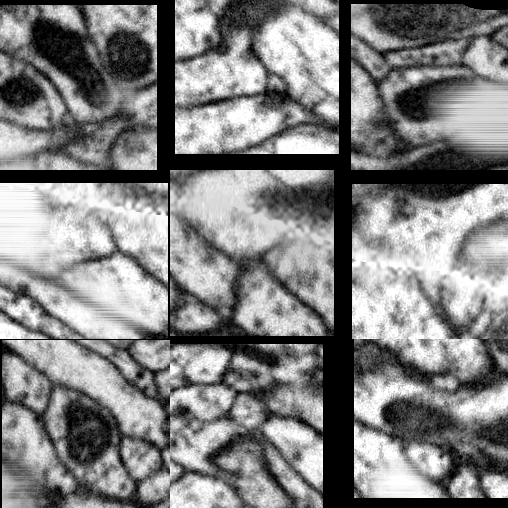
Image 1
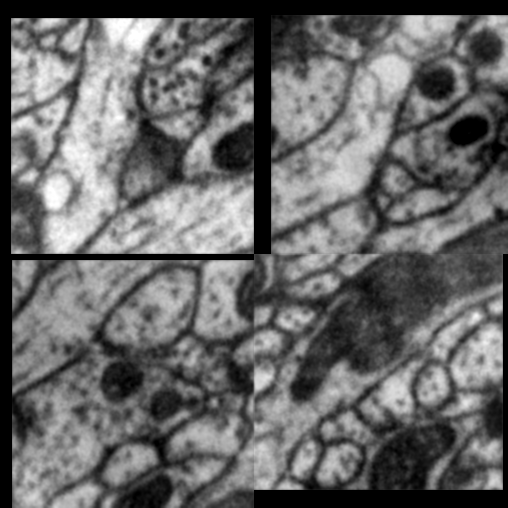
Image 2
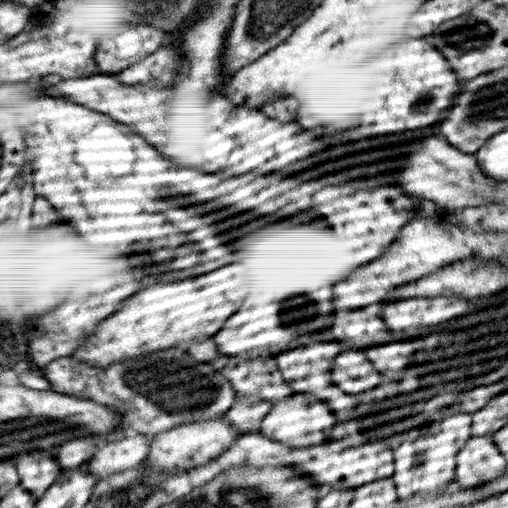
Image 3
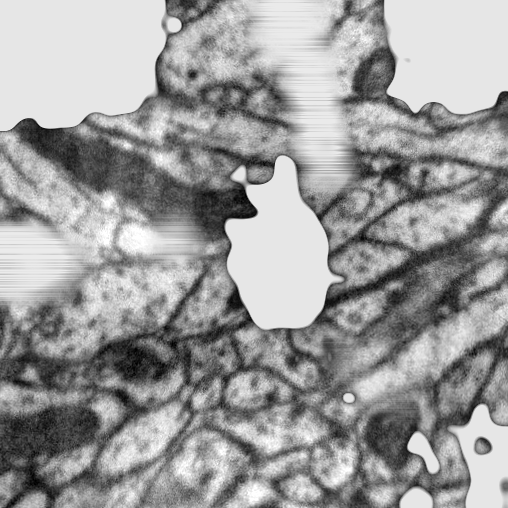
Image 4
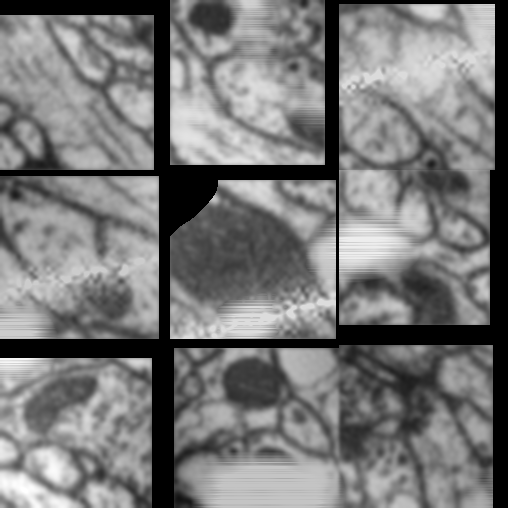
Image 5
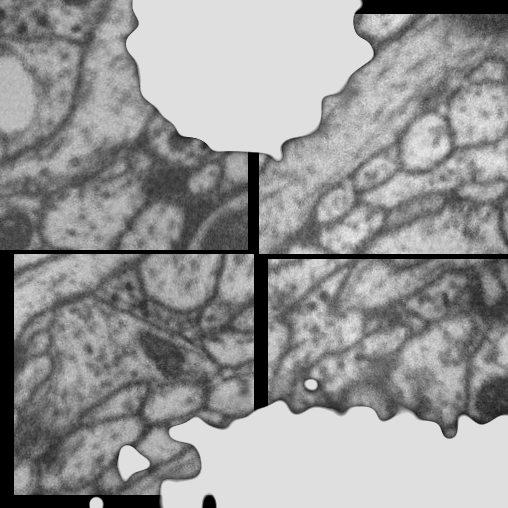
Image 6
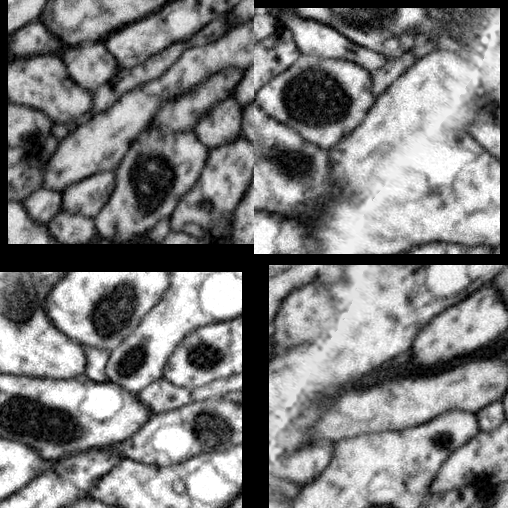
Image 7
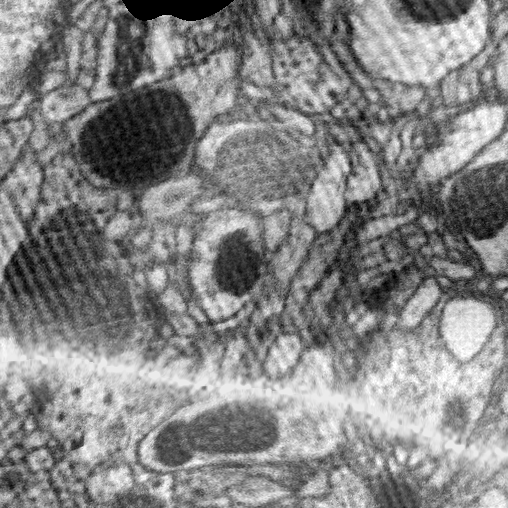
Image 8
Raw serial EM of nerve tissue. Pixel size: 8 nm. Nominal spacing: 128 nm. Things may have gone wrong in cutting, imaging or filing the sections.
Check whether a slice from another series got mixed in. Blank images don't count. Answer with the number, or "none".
8

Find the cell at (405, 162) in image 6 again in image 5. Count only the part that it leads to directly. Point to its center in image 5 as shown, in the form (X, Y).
(413, 217)

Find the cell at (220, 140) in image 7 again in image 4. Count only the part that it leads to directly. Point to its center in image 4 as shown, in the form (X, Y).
(462, 390)

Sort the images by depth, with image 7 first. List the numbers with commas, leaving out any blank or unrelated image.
7, 1, 4, 3, 2, 5, 6

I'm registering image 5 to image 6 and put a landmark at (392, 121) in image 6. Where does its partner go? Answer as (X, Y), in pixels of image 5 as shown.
(460, 182)

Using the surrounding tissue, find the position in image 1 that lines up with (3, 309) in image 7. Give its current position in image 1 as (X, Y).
(245, 35)

